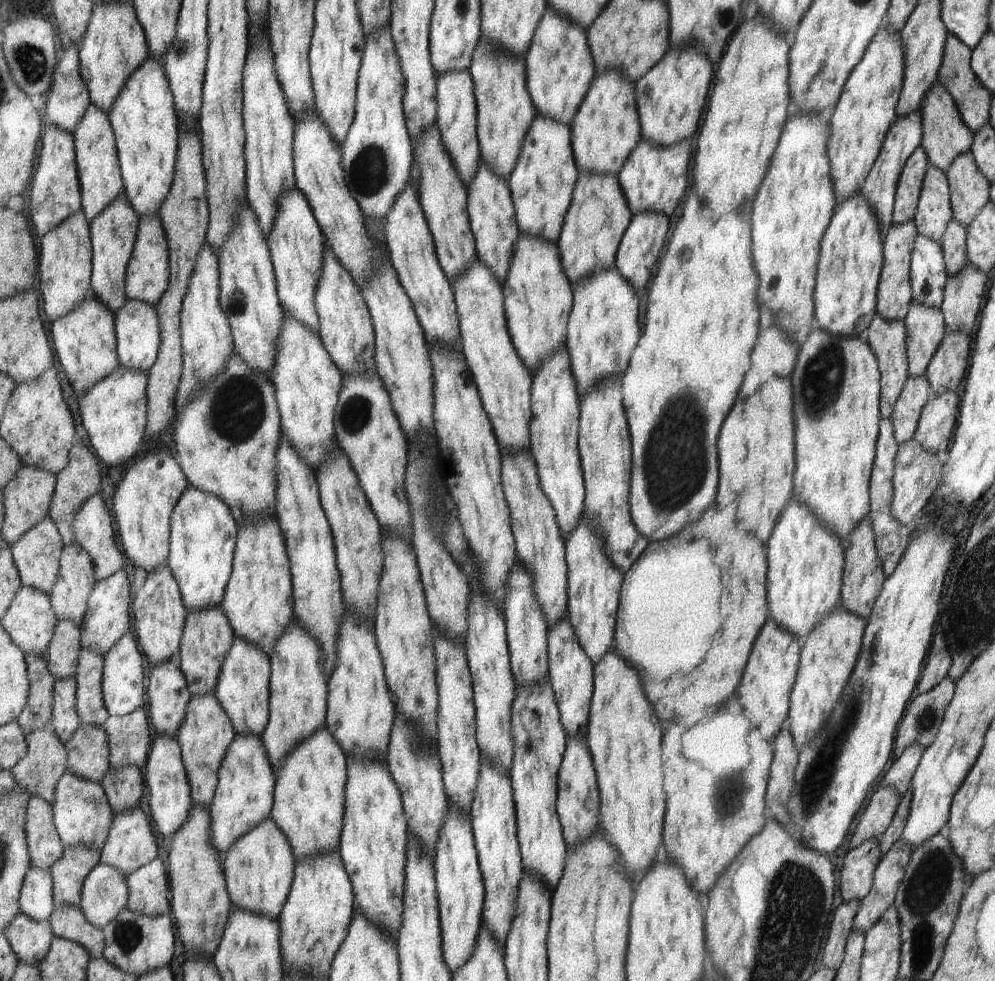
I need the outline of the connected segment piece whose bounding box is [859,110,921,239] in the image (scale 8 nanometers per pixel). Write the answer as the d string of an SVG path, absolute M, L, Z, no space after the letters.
M918 110L906 114L903 117L897 117L892 121L892 125L885 133L881 148L879 149L879 154L877 154L875 162L871 165L865 180L859 188L859 192L863 195L865 202L869 205L871 212L878 222L878 230L882 239L891 225L890 218L892 215L898 174L903 168L905 160L920 146L920 122L921 119Z

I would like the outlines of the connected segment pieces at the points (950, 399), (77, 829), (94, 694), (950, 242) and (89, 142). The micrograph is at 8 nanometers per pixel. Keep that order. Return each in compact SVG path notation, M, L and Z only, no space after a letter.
M955 391L930 395L920 410L912 438L924 451L944 456L956 423L959 397Z
M66 772L58 782L56 797L58 800L53 805L54 824L58 828L63 846L69 848L87 844L101 851L110 836L115 817L102 784Z
M81 649L77 683L78 713L83 725L104 726L110 717L102 691L105 658L96 652Z
M951 216L938 242L942 252L942 259L944 260L947 277L949 275L954 275L967 263L965 231L964 226L959 224Z
M92 104L74 132L74 139L79 178L82 184L83 211L87 220L93 224L95 218L126 190L114 127L109 116Z

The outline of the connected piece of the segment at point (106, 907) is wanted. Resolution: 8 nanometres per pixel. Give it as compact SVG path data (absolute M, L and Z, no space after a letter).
M100 862L82 890L81 908L90 923L103 930L128 908L130 886L120 870Z

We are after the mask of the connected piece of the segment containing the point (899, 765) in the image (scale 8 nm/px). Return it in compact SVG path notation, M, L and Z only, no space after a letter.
M909 745L903 749L885 772L878 788L891 787L899 797L905 794L918 760L921 758L922 750L918 745Z

